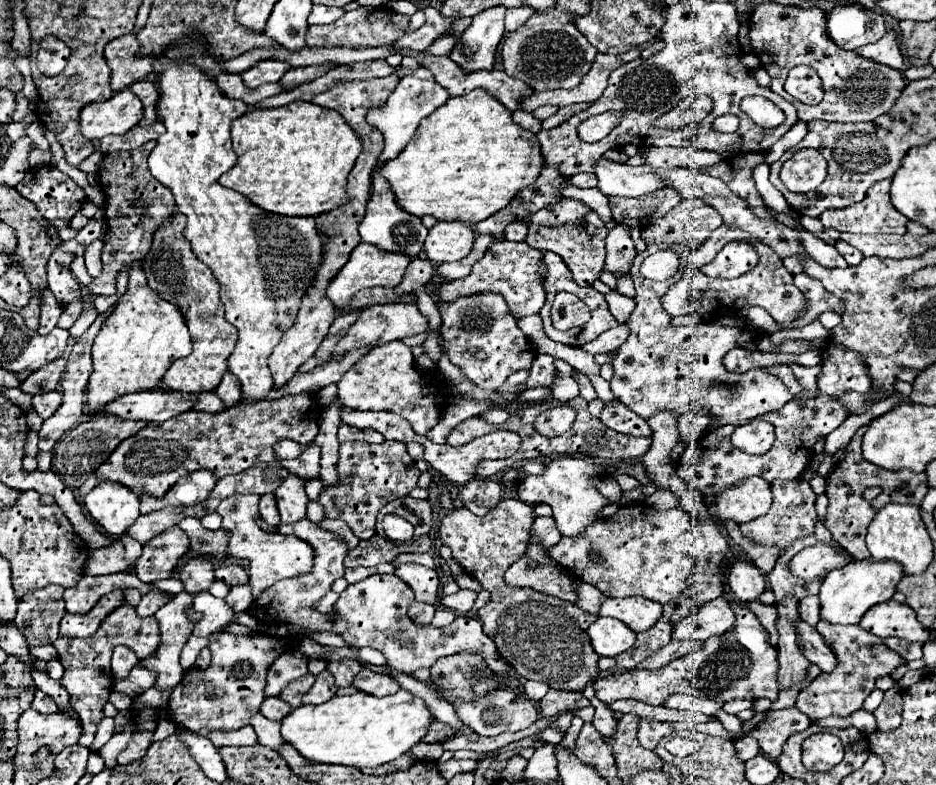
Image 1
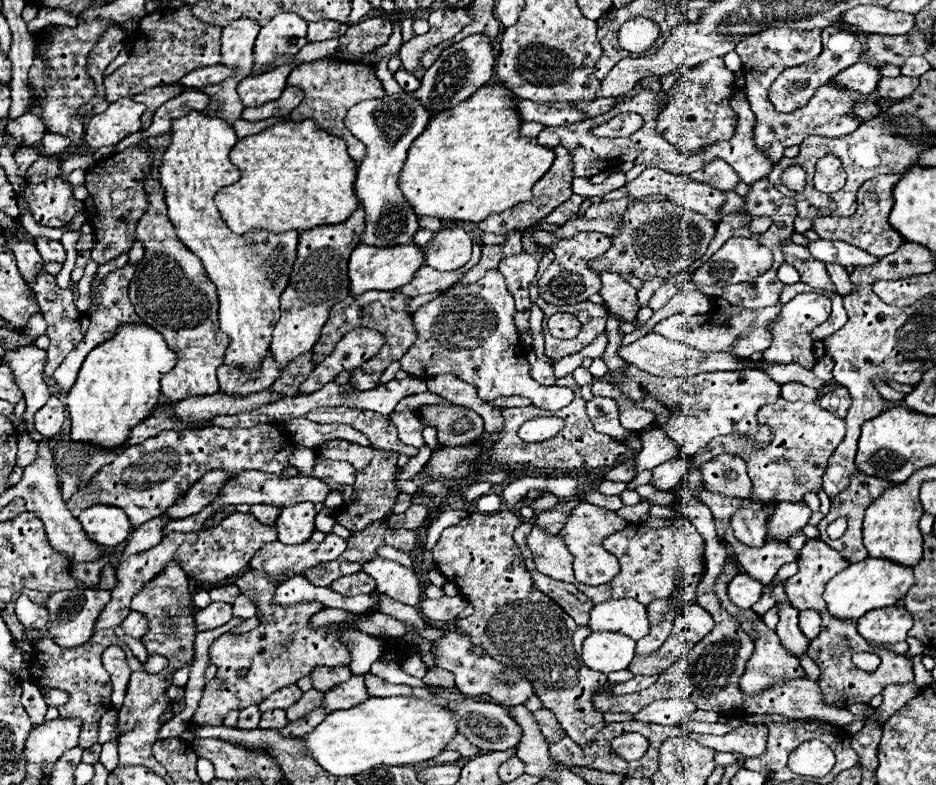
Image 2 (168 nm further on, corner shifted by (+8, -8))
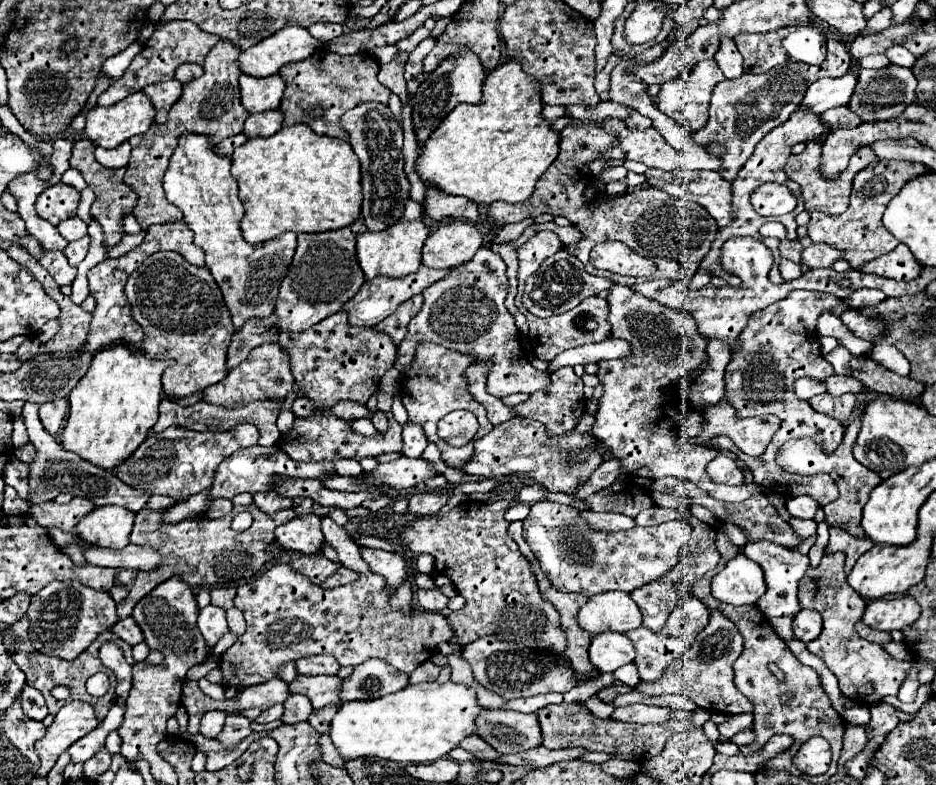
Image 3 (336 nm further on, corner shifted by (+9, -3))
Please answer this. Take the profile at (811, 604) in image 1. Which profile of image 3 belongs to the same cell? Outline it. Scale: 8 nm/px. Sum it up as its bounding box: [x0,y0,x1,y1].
[793,610,821,642]

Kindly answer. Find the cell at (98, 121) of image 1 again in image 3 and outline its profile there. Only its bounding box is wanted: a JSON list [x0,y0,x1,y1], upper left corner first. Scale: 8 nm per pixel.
[85,92,155,148]

